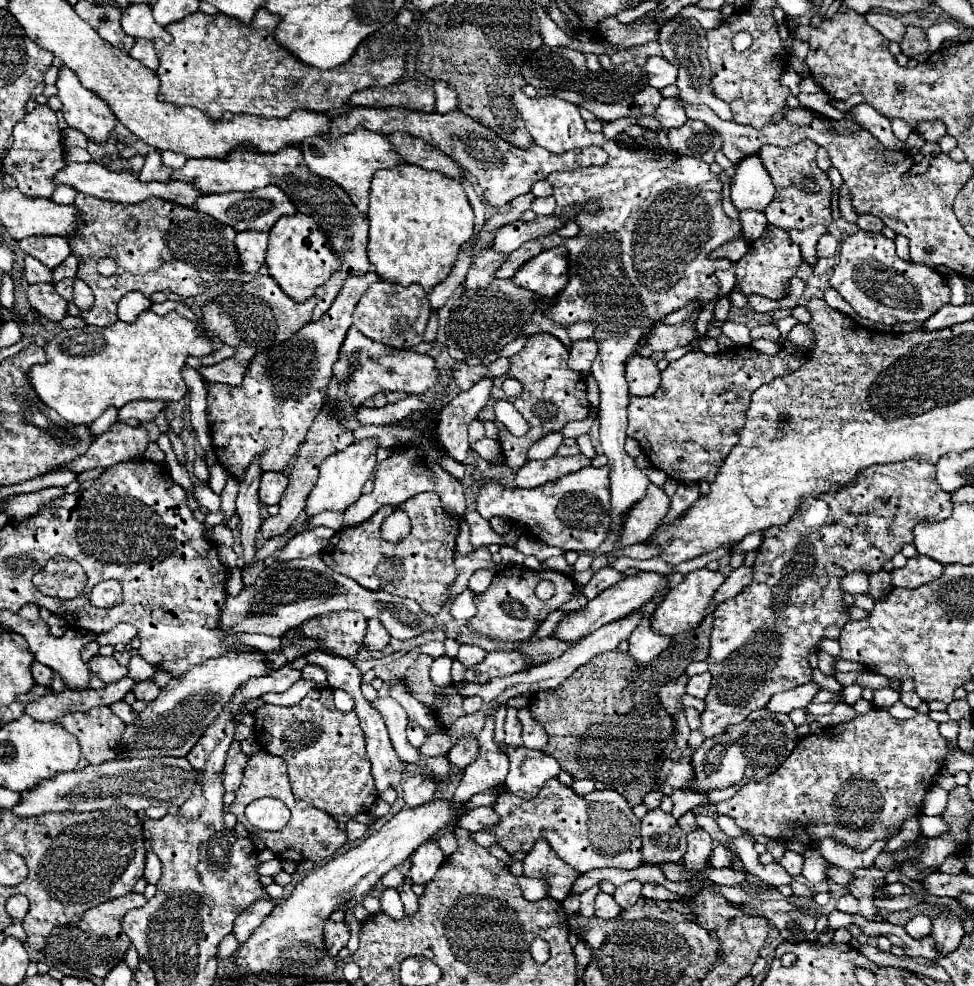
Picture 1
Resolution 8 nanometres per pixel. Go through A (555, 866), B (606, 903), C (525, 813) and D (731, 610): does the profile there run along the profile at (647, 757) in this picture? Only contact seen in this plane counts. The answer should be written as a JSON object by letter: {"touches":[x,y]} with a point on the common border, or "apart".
{"A":"apart","B":"apart","C":{"touches":[618,793]},"D":{"touches":[710,636]}}

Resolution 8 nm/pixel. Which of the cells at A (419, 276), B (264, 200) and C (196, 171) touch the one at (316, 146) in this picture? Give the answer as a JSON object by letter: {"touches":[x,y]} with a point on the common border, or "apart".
{"A":{"touches":[371,182]},"B":"apart","C":{"touches":[332,181]}}

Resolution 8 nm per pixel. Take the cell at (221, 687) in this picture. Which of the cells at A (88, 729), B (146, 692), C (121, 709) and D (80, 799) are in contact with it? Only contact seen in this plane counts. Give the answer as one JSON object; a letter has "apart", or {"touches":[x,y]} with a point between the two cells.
{"A":{"touches":[119,742]},"B":{"touches":[155,697]},"C":{"touches":[135,721]},"D":{"touches":[152,757]}}

